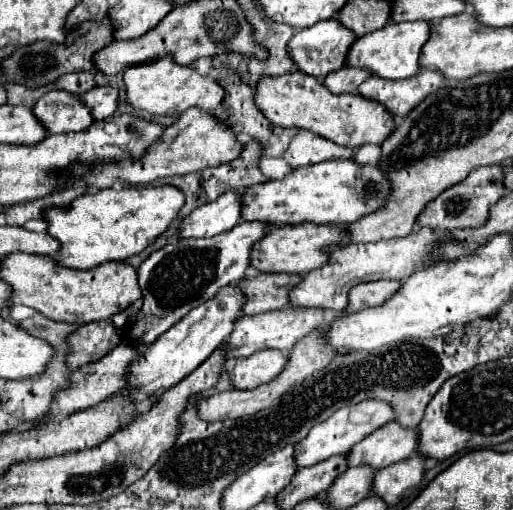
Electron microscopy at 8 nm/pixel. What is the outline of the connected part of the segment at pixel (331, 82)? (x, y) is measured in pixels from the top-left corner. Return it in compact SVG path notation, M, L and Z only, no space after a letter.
M346 65L344 69L338 69L336 73L328 73L328 77L324 79L324 85L336 95L338 93L358 93L360 83L364 83L368 77L372 77L368 69L352 69L350 65Z

